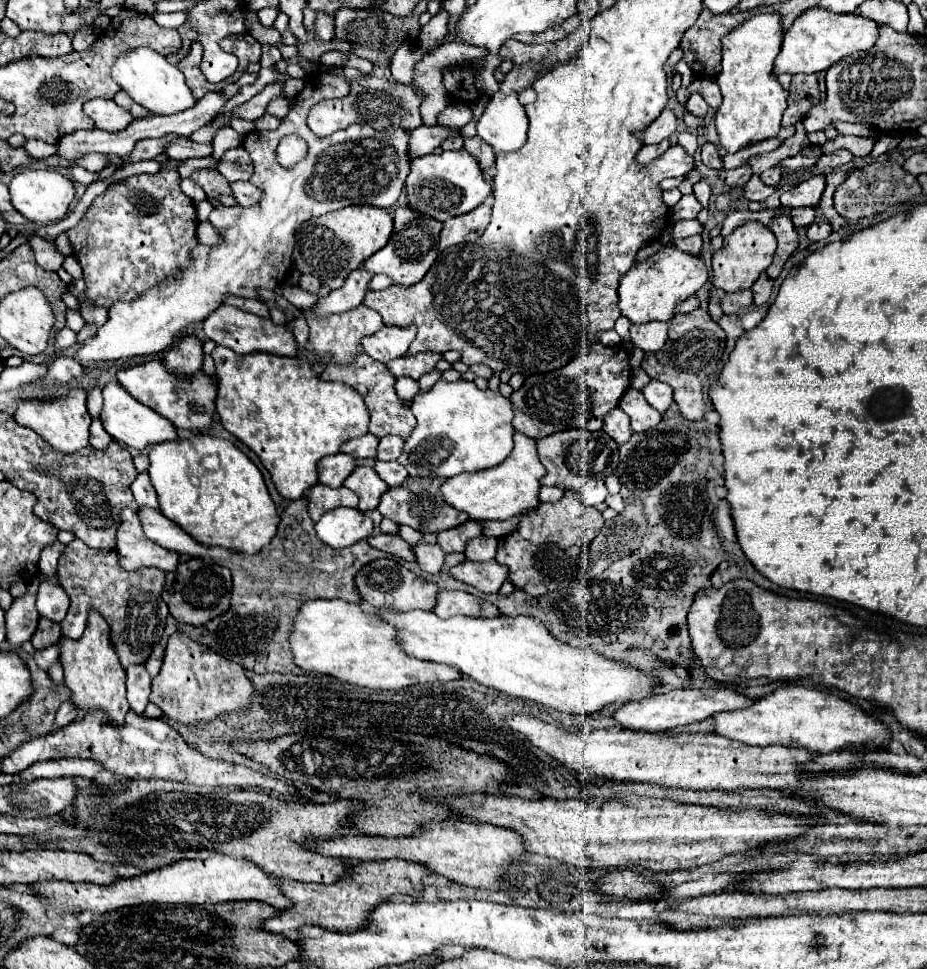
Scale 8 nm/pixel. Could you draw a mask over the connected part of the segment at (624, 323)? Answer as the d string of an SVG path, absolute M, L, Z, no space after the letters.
M621 316L617 322L615 322L615 332L621 336L621 344L629 344L629 328L631 328L631 324L629 324L629 320L625 320L625 316Z

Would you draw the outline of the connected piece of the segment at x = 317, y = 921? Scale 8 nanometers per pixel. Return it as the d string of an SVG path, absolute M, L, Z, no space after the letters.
M383 860L353 864L351 874L335 884L285 880L281 888L293 906L271 920L265 920L263 928L269 932L293 932L303 926L321 926L331 932L357 932L369 922L369 914L375 906L391 900L393 896L409 896L409 882L413 890L423 888L421 878L427 876L431 876L431 872L421 864L409 864L407 860Z

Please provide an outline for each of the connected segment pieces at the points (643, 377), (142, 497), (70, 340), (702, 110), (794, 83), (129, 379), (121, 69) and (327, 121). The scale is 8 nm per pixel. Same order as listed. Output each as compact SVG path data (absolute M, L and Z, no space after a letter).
M637 368L637 370L633 370L633 376L631 376L631 388L643 390L645 384L649 384L649 380L651 378L645 374L645 370L643 368Z
M143 472L143 474L139 474L139 476L135 478L135 482L131 484L131 490L133 490L135 502L137 502L139 508L153 508L153 510L159 510L157 492L155 492L155 488L153 488L151 482L149 482L147 472Z
M61 330L61 332L57 332L55 342L57 342L57 350L69 348L69 346L73 346L77 342L77 332L73 332L73 330Z
M693 92L691 94L691 98L687 100L687 104L685 104L685 108L693 114L693 116L699 116L699 118L703 118L705 114L707 114L707 104L705 104L705 100L703 100L703 96L701 94L697 94L697 92Z
M797 74L791 80L789 88L789 108L783 112L783 128L795 126L797 122L803 122L809 108L819 104L821 92L817 74Z
M153 360L153 362L141 364L141 366L135 366L129 370L119 370L117 380L133 398L137 398L137 402L141 402L141 404L149 406L151 410L155 410L157 414L165 416L171 424L175 424L175 428L203 430L211 424L211 416L215 412L217 388L215 388L213 380L209 376L205 376L201 370L197 374L193 374L191 380L183 380L183 378L175 378L173 374L169 376L163 362Z
M137 48L121 54L111 68L111 76L137 104L147 108L151 114L175 114L185 108L191 108L197 102L189 86L185 84L183 72L151 48Z
M361 76L357 80L351 80L351 90L345 98L339 100L325 100L319 102L311 112L311 128L319 138L329 136L335 130L347 128L351 124L369 124L375 130L413 130L423 124L419 106L425 100L425 94L415 86L403 86L397 82L389 82L387 78L375 78L375 76Z

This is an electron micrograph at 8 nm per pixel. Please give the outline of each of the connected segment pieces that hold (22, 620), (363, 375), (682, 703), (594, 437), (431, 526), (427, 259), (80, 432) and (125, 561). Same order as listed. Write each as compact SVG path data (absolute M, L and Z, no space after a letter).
M31 582L27 586L27 594L23 598L13 600L13 606L5 612L7 620L7 642L13 648L19 648L23 642L31 640L39 614L35 608L35 594L37 594L37 582Z
M361 354L361 356L355 358L353 364L349 364L349 368L333 366L333 368L325 368L317 376L319 376L319 380L325 380L325 382L343 382L343 384L349 384L351 388L355 388L363 396L363 400L365 400L365 404L367 404L367 408L371 412L369 432L375 434L377 438L383 438L387 434L409 438L409 434L413 432L413 428L415 428L415 416L409 410L409 406L405 406L403 400L397 396L397 392L395 392L395 378L389 374L389 370L387 370L387 366L383 362L377 362L371 356Z
M709 688L709 690L671 690L663 696L647 696L643 700L633 700L623 704L615 714L615 722L621 724L627 730L649 730L649 732L661 732L661 730L673 730L677 726L685 726L697 720L705 720L715 712L725 710L739 710L753 704L751 698L731 690L731 688Z
M581 428L563 430L551 436L545 436L537 440L537 452L541 458L541 464L545 466L547 474L541 478L543 486L557 486L563 492L571 490L577 492L581 488L581 480L587 478L607 478L611 470L617 464L617 444L611 440L611 436L603 430L589 432Z
M407 478L403 486L391 488L389 492L383 494L379 512L397 524L407 524L421 532L441 532L441 530L449 530L467 522L469 516L465 516L465 512L457 512L455 508L443 502L439 494L441 484L443 484L441 478Z
M397 208L395 210L395 228L393 228L393 234L391 234L387 246L383 246L379 252L375 252L371 258L367 258L363 262L363 268L371 274L385 274L385 276L393 278L395 286L417 284L427 274L427 270L431 268L431 264L437 258L441 226L443 226L441 222L427 218L423 214L417 214L411 208Z
M75 388L63 398L53 398L47 402L21 402L17 406L15 418L17 418L17 424L33 428L47 444L51 444L53 450L61 454L73 454L73 452L79 452L79 448L89 446L91 416L87 412L85 398L87 394L81 388Z
M125 508L121 512L121 526L117 530L117 548L121 566L125 570L139 570L139 568L159 568L163 572L173 572L179 564L179 554L171 552L167 548L161 548L159 544L153 544L143 534L141 522L137 520L137 514Z

